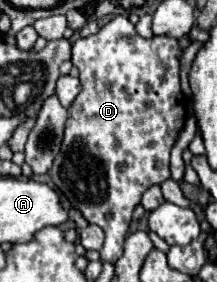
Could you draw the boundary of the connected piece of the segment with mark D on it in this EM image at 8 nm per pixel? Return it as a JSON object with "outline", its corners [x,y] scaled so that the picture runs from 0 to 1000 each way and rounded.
{"outline":[[[581,57],[516,64],[452,121],[369,135],[332,156],[332,227],[369,248],[378,319],[313,383],[295,504],[230,596],[230,624],[323,723],[359,738],[415,794],[452,794],[488,823],[488,858],[461,887],[470,929],[535,936],[562,908],[562,865],[599,809],[608,752],[627,723],[645,723],[654,688],[691,660],[737,660],[783,631],[783,532],[857,418],[820,277],[820,199],[839,199],[839,170],[811,135],[654,135]]]}

